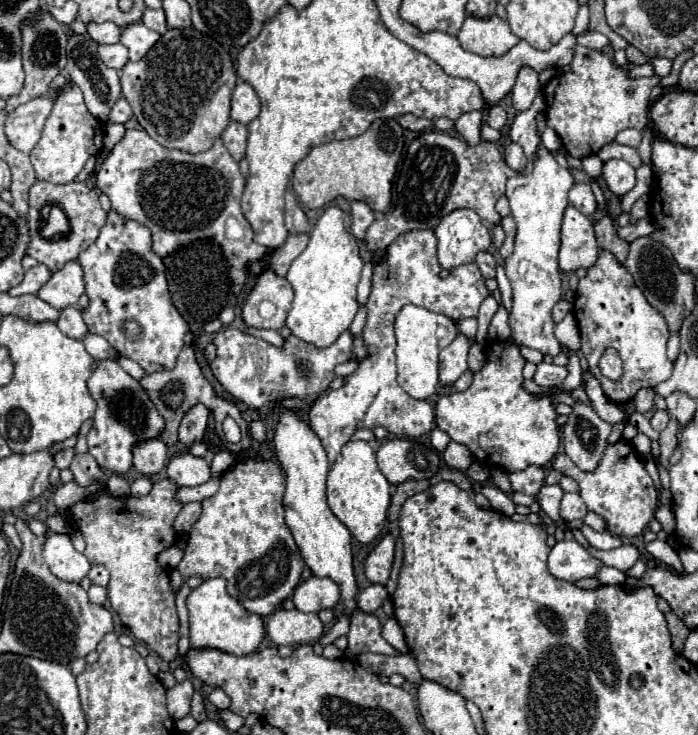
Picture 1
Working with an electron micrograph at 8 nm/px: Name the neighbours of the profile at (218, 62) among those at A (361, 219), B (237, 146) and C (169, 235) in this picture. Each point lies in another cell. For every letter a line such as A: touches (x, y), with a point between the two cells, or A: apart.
A: apart
B: touches (225, 128)
C: touches (177, 149)

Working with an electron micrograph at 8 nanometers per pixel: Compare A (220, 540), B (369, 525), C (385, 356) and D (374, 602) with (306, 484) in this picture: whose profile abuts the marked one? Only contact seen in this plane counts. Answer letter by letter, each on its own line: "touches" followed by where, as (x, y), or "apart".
A: touches (284, 513)
B: touches (331, 509)
C: touches (319, 439)
D: touches (355, 600)

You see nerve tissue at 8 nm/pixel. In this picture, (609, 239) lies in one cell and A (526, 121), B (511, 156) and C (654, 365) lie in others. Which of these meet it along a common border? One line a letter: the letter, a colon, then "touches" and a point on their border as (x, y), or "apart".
A: apart
B: apart
C: touches (612, 254)

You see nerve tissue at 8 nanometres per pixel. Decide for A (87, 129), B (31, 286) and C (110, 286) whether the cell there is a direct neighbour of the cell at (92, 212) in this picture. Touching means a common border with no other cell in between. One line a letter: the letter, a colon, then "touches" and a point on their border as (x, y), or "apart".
A: touches (53, 182)
B: touches (47, 266)
C: touches (96, 237)

